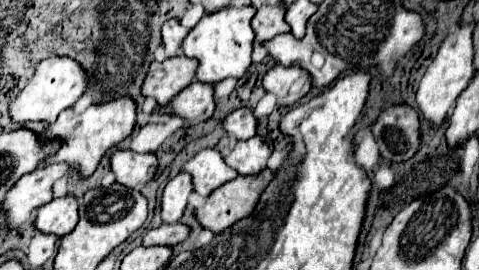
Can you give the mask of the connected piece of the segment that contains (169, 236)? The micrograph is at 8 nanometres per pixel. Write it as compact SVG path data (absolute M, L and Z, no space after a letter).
M174 223L174 225L160 225L158 229L150 229L144 239L142 245L144 247L154 247L154 245L166 245L172 247L180 241L184 241L188 237L188 227L182 223Z

